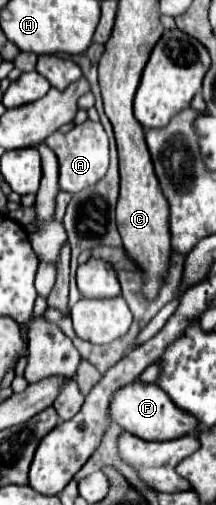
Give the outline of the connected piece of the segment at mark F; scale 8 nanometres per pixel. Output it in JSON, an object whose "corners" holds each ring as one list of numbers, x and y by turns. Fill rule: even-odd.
{"corners":[[139,380,115,392,109,412,119,426,143,440,175,440,185,434,193,434,199,426,197,420,187,412,181,412,181,408,177,408,177,404,173,404,157,384,143,384]]}

